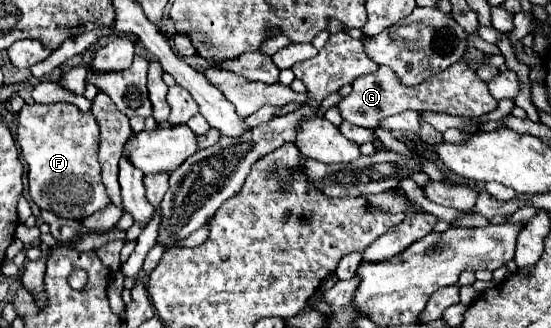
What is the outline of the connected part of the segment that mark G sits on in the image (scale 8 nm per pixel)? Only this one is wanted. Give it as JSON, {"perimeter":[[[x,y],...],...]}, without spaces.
{"perimeter":[[[465,60],[455,62],[447,70],[427,78],[417,86],[405,86],[399,78],[389,72],[389,68],[379,66],[375,74],[363,74],[355,78],[351,84],[351,92],[337,104],[343,120],[363,126],[363,128],[377,128],[379,120],[385,116],[393,116],[405,110],[433,110],[433,112],[447,112],[457,116],[481,116],[497,108],[497,100],[489,94],[487,84],[477,76],[475,66],[469,66]]]}

